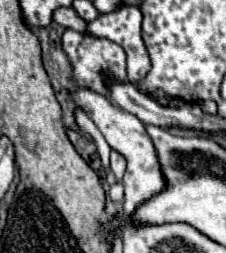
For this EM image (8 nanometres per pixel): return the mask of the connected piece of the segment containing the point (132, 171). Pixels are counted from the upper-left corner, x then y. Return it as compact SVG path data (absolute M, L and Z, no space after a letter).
M78 90L74 94L74 98L80 104L80 108L92 118L92 122L98 126L98 130L104 134L110 148L120 152L128 162L126 174L122 178L122 184L126 188L124 216L128 220L128 216L132 216L132 212L136 212L136 208L140 204L144 204L144 200L150 200L152 196L156 196L156 192L162 192L168 186L168 182L164 180L164 174L160 172L160 158L156 156L156 148L154 148L150 136L146 134L144 124L136 116L120 110L118 106L112 106L112 102L106 96L100 96L90 90Z

